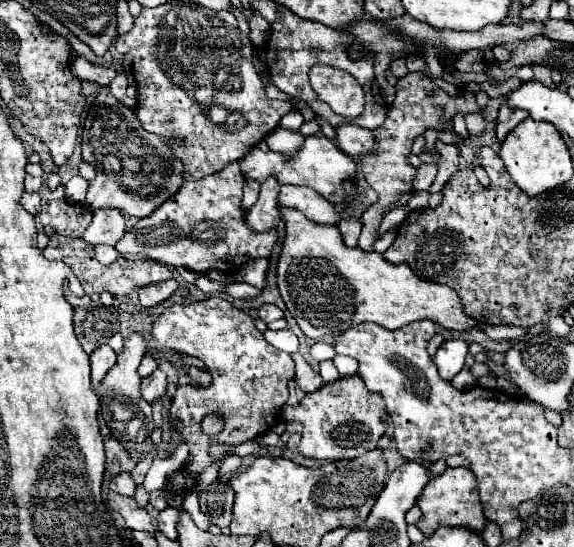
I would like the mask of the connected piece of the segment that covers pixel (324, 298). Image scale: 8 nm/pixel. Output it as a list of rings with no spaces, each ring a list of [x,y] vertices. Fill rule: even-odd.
[[[280,207],[282,217],[286,219],[286,239],[282,247],[282,255],[278,259],[278,289],[280,295],[300,325],[302,333],[310,339],[322,339],[324,335],[340,335],[346,329],[370,321],[384,329],[400,329],[412,321],[434,321],[450,331],[470,331],[478,323],[468,317],[462,309],[460,297],[452,287],[444,287],[440,283],[428,283],[412,273],[408,265],[390,265],[382,255],[364,253],[360,247],[348,249],[342,241],[342,235],[336,225],[320,225],[306,219],[300,211]]]

